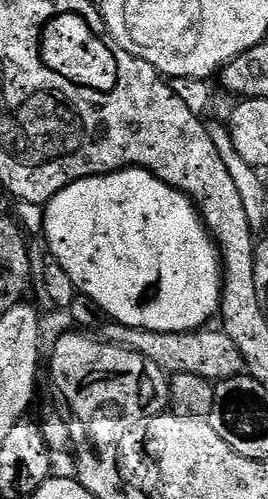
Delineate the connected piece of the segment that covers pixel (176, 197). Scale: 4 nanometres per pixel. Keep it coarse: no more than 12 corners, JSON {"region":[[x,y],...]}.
{"region":[[146,169],[44,206],[52,260],[110,322],[191,333],[223,270]]}

